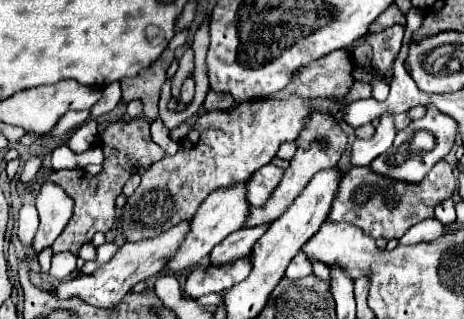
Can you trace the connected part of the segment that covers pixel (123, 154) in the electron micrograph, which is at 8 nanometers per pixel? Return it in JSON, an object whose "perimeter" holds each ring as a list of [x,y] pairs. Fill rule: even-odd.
{"perimeter":[[[131,119],[131,121],[117,121],[105,129],[105,133],[99,139],[99,147],[105,153],[105,167],[99,175],[89,175],[83,169],[59,169],[59,171],[45,171],[37,177],[37,189],[43,183],[55,183],[59,185],[71,199],[73,199],[73,217],[67,223],[63,235],[53,243],[53,255],[61,251],[69,251],[73,255],[79,255],[79,247],[85,243],[91,243],[93,235],[97,231],[111,231],[115,223],[115,199],[121,193],[125,181],[131,177],[131,173],[147,169],[155,161],[163,157],[163,149],[151,139],[149,135],[149,123],[145,119]]]}

